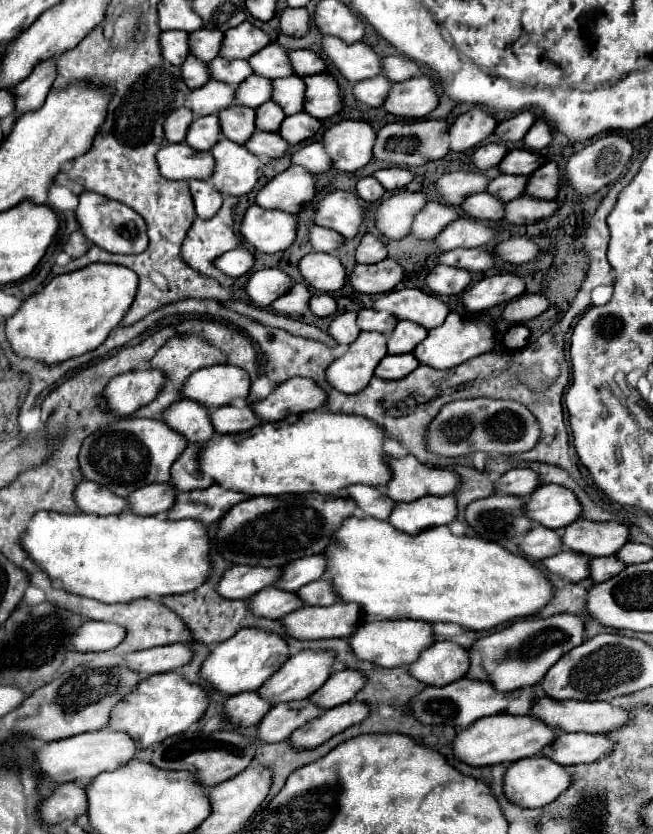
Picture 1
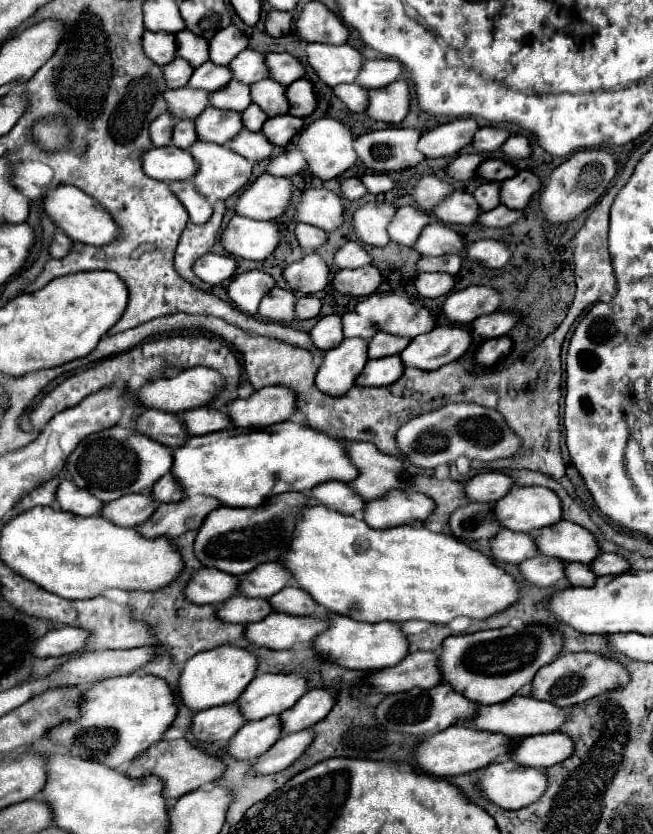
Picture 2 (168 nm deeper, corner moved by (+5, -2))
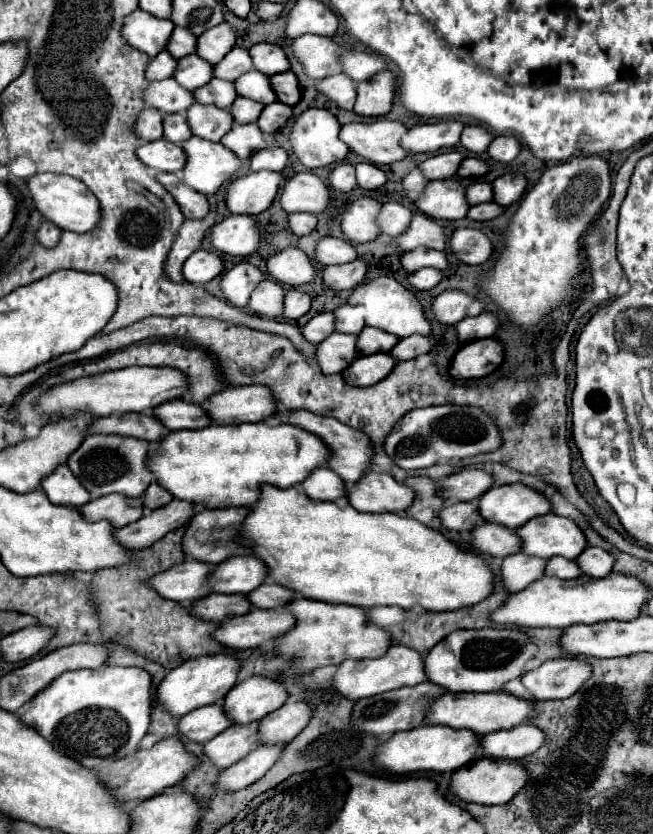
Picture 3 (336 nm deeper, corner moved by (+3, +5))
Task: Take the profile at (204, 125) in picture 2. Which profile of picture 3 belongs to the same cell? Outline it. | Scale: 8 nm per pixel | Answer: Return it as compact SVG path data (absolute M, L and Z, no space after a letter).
M195 102L195 106L187 110L187 122L195 136L207 138L211 142L219 142L231 130L235 118L229 110L217 106L203 106Z

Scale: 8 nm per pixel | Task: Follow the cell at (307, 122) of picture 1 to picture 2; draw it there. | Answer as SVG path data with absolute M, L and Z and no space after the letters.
M277 115L267 119L261 131L273 145L285 147L301 127L303 127L303 119L297 119L293 115Z

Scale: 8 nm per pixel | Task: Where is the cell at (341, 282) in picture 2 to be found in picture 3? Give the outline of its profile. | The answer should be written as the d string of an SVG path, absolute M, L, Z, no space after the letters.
M361 258L349 264L327 266L323 270L323 282L333 290L351 290L359 286L365 280L365 276L367 276L367 264Z

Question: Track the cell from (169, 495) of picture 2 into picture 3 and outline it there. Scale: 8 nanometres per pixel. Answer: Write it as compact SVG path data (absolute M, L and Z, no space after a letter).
M153 480L153 482L149 484L145 496L143 496L143 504L147 506L147 508L145 508L145 514L149 514L153 508L165 506L165 504L171 502L171 500L173 500L173 496L171 496L157 480Z

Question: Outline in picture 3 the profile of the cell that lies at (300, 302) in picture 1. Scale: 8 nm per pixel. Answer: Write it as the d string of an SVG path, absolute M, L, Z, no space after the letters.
M263 280L251 294L249 310L267 318L281 318L285 300L285 286L273 280Z

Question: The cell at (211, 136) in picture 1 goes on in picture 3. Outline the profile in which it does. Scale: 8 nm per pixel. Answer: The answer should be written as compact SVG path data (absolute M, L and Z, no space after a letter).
M169 114L169 116L165 116L163 128L165 128L163 136L167 140L171 140L171 142L185 142L187 138L193 136L185 114Z

